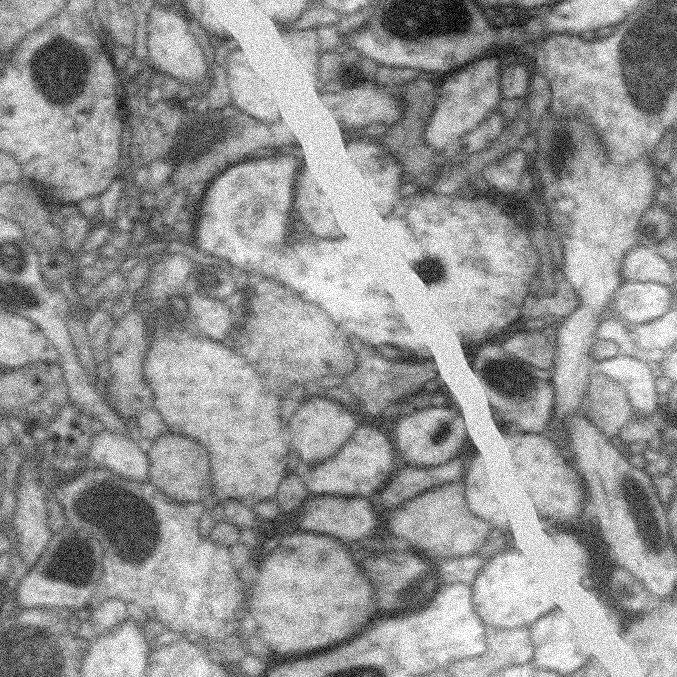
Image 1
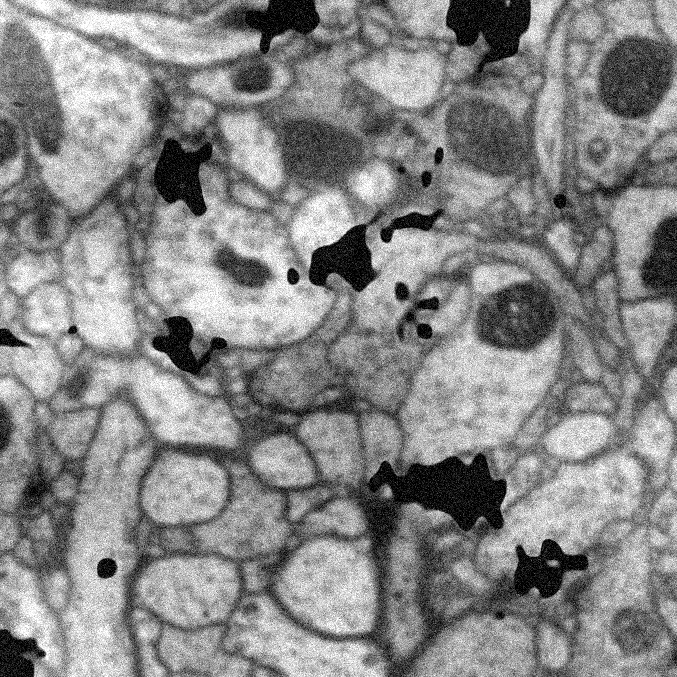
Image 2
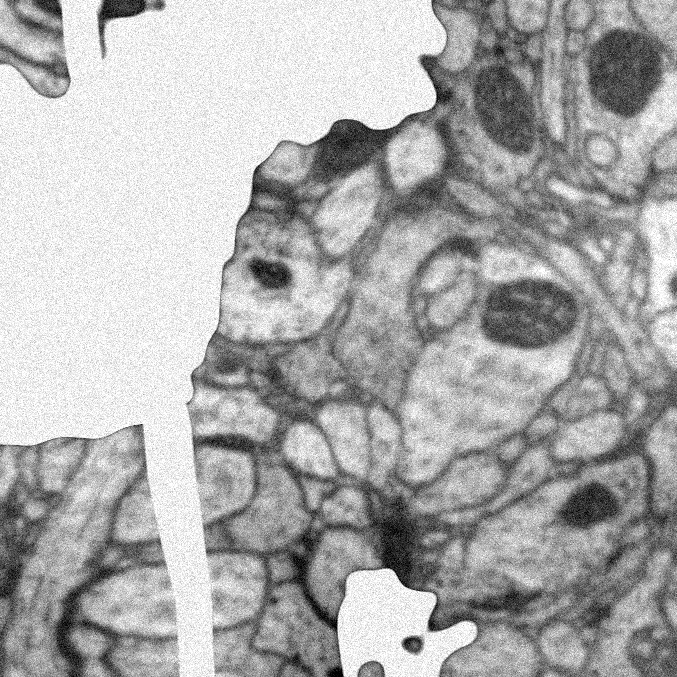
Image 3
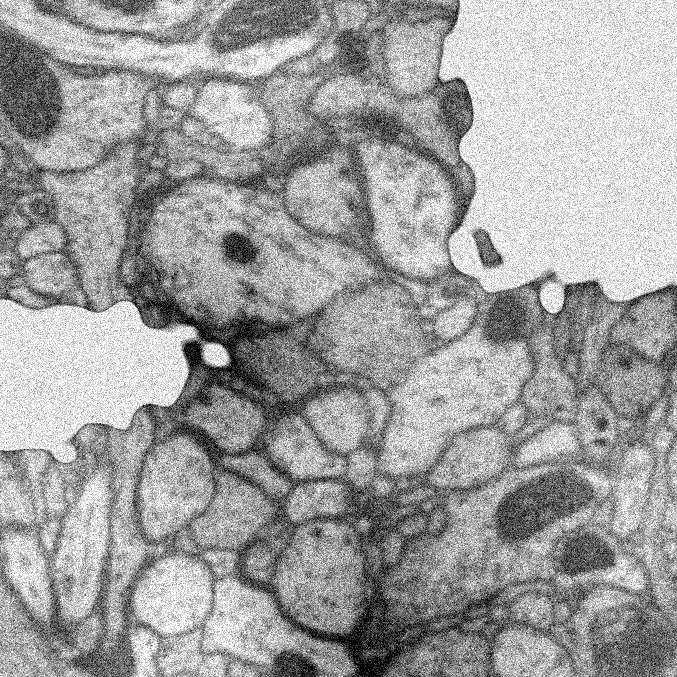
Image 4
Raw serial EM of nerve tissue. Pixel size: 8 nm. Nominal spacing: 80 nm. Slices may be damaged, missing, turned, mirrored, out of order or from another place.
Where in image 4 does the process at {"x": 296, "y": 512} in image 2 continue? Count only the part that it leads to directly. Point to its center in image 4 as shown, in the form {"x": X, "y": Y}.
{"x": 254, "y": 467}

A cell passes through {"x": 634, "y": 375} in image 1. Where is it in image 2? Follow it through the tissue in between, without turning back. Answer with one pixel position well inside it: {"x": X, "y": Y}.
{"x": 176, "y": 414}

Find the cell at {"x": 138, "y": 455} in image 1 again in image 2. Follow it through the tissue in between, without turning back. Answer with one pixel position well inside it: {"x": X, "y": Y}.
{"x": 579, "y": 437}

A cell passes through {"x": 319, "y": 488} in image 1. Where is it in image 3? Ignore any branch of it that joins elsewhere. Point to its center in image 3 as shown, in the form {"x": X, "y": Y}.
{"x": 304, "y": 447}

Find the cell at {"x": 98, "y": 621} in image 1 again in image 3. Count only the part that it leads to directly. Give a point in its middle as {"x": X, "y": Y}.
{"x": 562, "y": 648}

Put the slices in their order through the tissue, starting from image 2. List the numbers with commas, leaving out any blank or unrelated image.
2, 3, 4, 1

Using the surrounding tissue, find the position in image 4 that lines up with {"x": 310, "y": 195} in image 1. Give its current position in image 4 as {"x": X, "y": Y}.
{"x": 346, "y": 182}

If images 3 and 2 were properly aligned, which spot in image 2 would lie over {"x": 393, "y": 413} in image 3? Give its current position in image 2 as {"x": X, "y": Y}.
{"x": 393, "y": 414}

